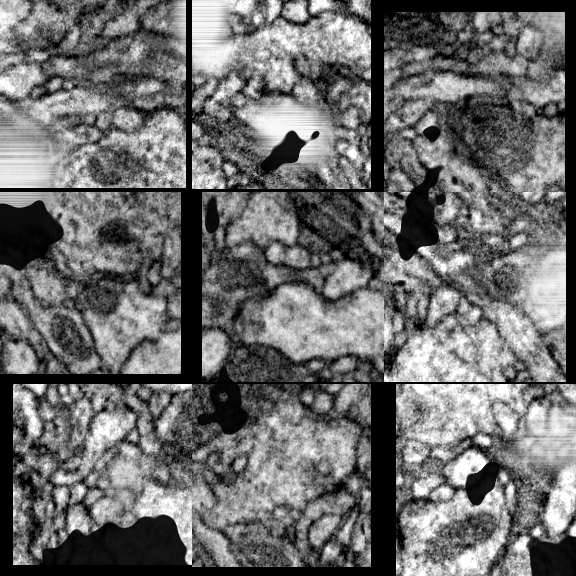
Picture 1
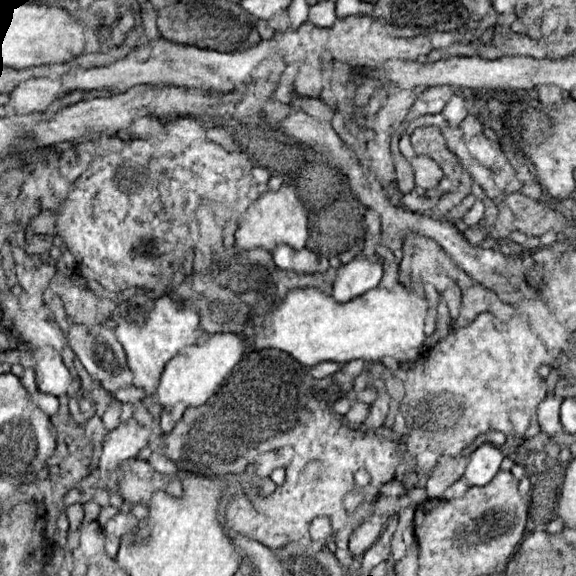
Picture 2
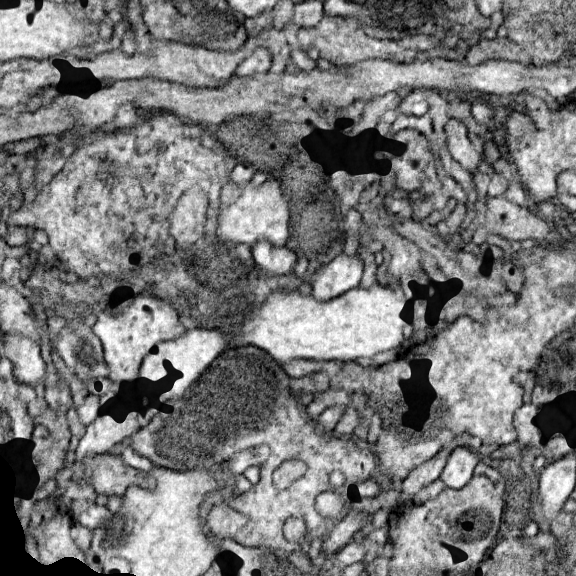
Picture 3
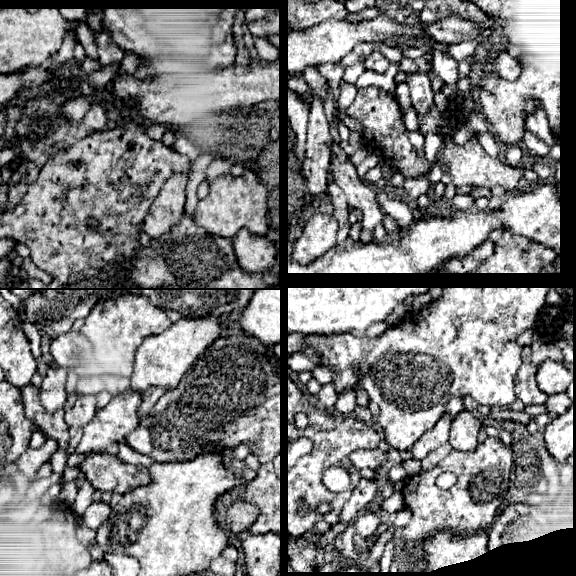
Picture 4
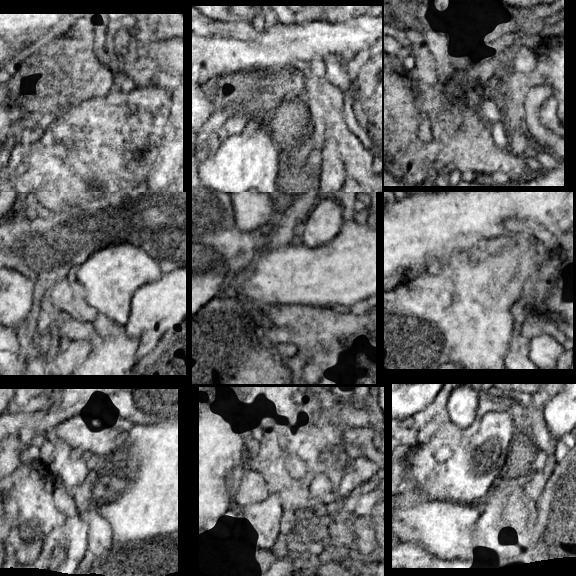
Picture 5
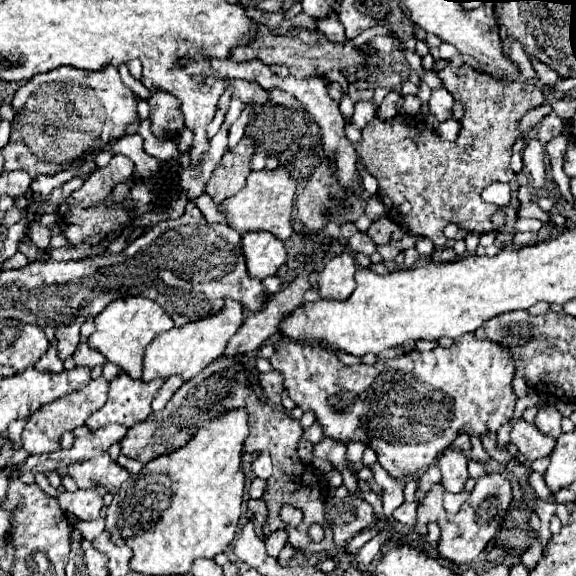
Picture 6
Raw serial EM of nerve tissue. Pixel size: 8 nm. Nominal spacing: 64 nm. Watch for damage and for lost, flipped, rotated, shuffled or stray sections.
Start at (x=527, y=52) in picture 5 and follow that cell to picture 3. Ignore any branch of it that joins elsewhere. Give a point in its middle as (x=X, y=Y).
(x=540, y=113)

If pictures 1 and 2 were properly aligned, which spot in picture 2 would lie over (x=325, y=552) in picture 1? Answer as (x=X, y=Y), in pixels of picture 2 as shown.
(x=365, y=561)

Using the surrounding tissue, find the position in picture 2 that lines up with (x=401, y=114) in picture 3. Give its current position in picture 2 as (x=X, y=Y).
(x=417, y=112)

